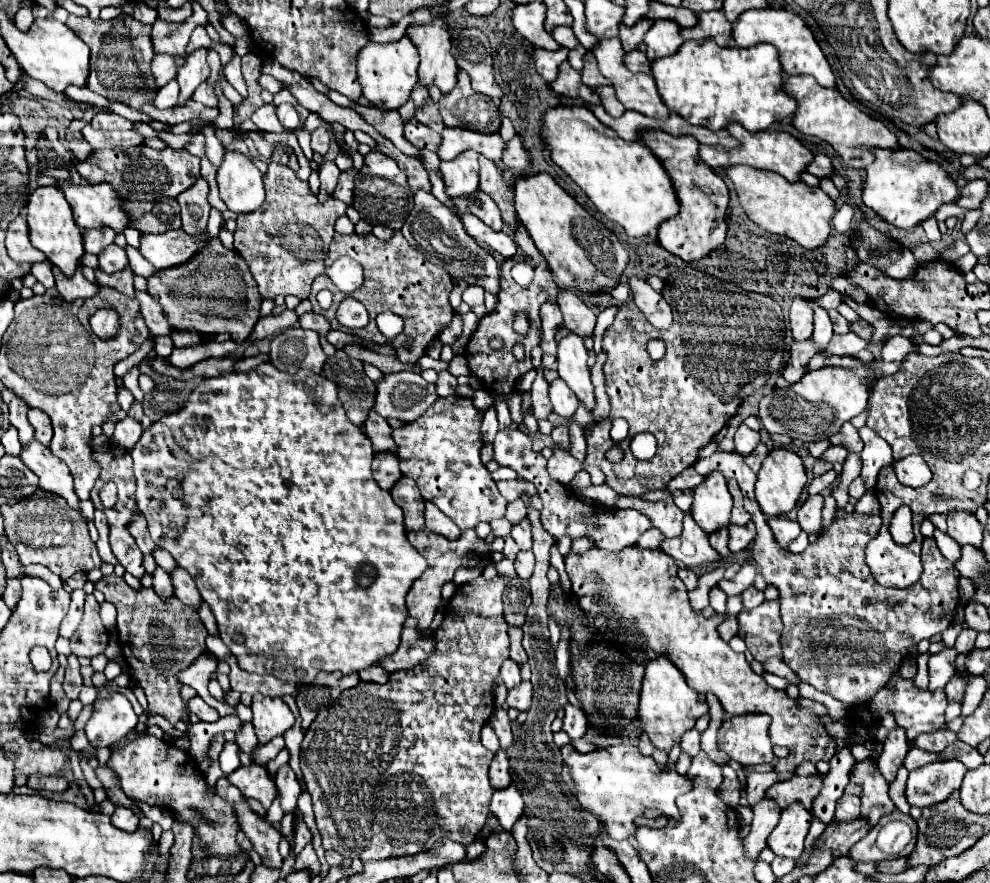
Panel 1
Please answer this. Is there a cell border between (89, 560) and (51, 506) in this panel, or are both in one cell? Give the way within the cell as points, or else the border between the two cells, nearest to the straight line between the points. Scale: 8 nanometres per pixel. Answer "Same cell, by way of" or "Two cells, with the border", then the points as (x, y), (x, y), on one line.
Same cell, by way of (79, 550)

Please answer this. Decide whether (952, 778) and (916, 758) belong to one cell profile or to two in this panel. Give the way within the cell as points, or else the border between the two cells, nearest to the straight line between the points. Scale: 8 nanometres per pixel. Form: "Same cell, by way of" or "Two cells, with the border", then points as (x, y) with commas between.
Two cells, with the border (910, 772), (915, 771), (916, 769), (920, 769), (920, 767), (924, 767), (924, 765), (928, 765), (928, 763), (940, 763), (940, 761), (946, 760)

